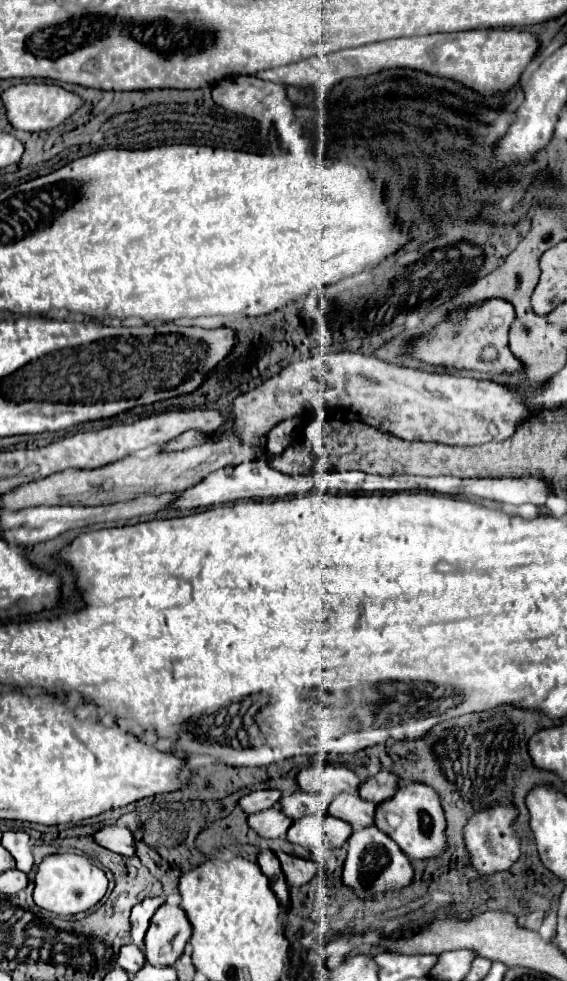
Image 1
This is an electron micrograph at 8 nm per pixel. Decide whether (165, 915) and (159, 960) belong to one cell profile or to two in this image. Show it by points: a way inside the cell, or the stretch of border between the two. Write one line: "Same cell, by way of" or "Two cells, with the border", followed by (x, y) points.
Same cell, by way of (161, 934), (154, 958)

